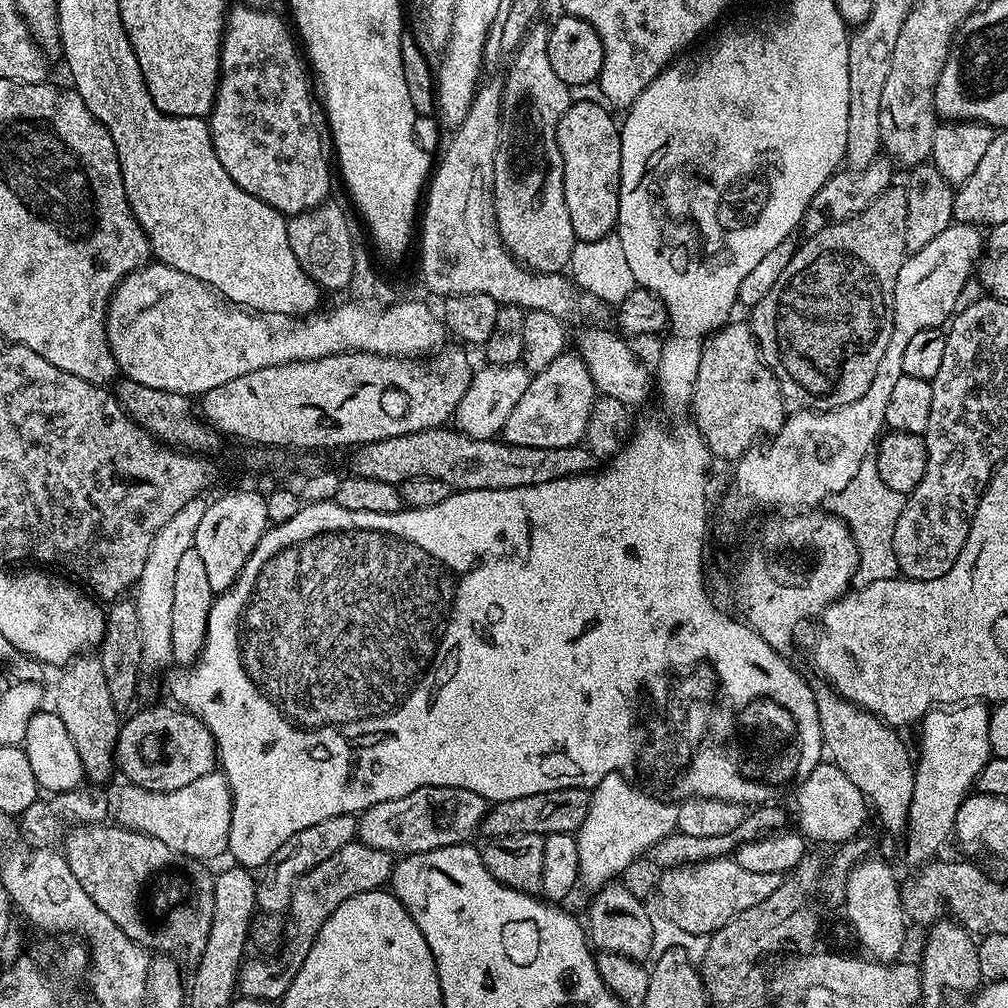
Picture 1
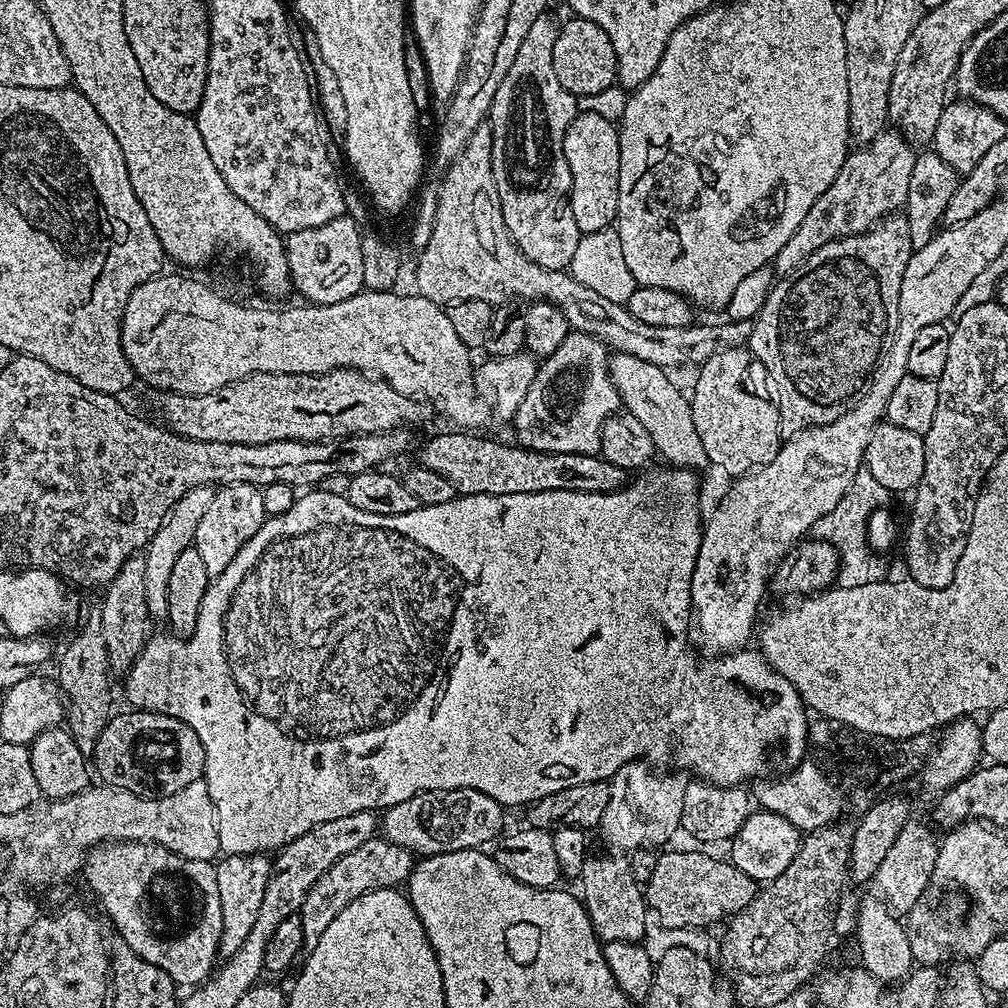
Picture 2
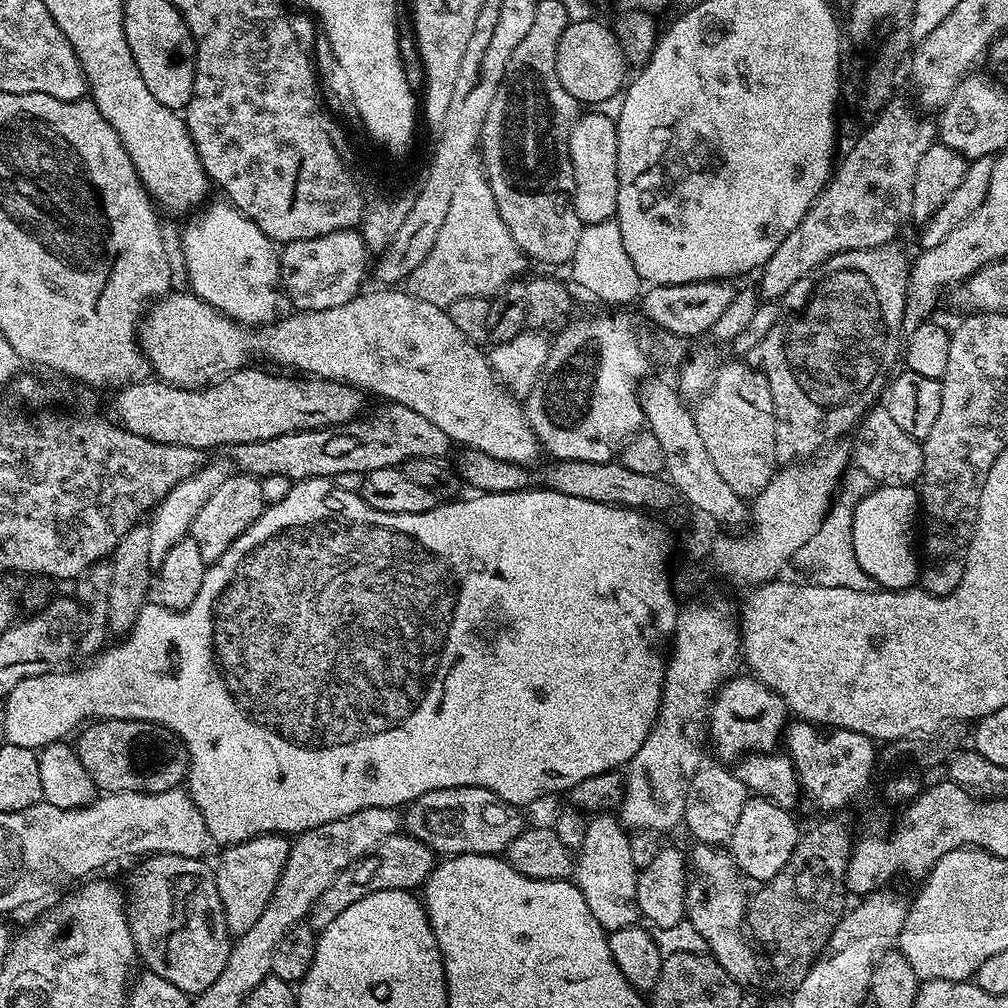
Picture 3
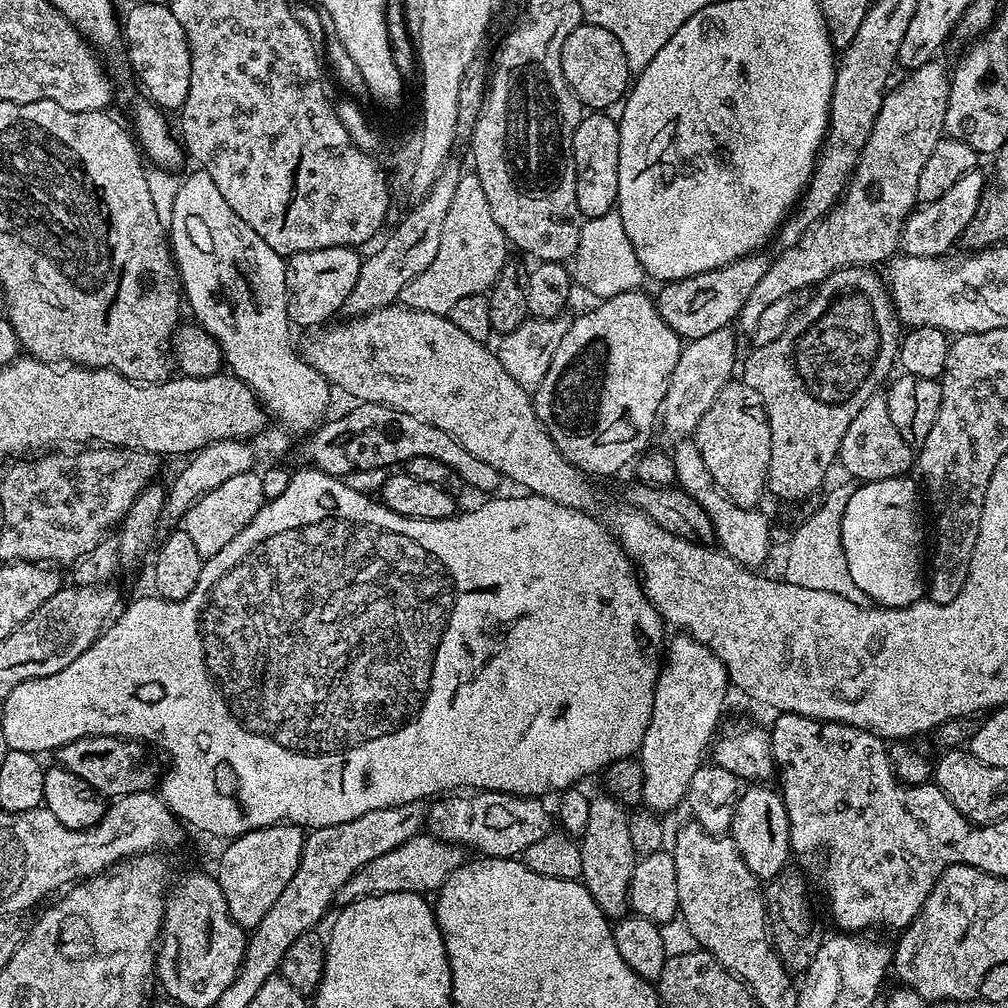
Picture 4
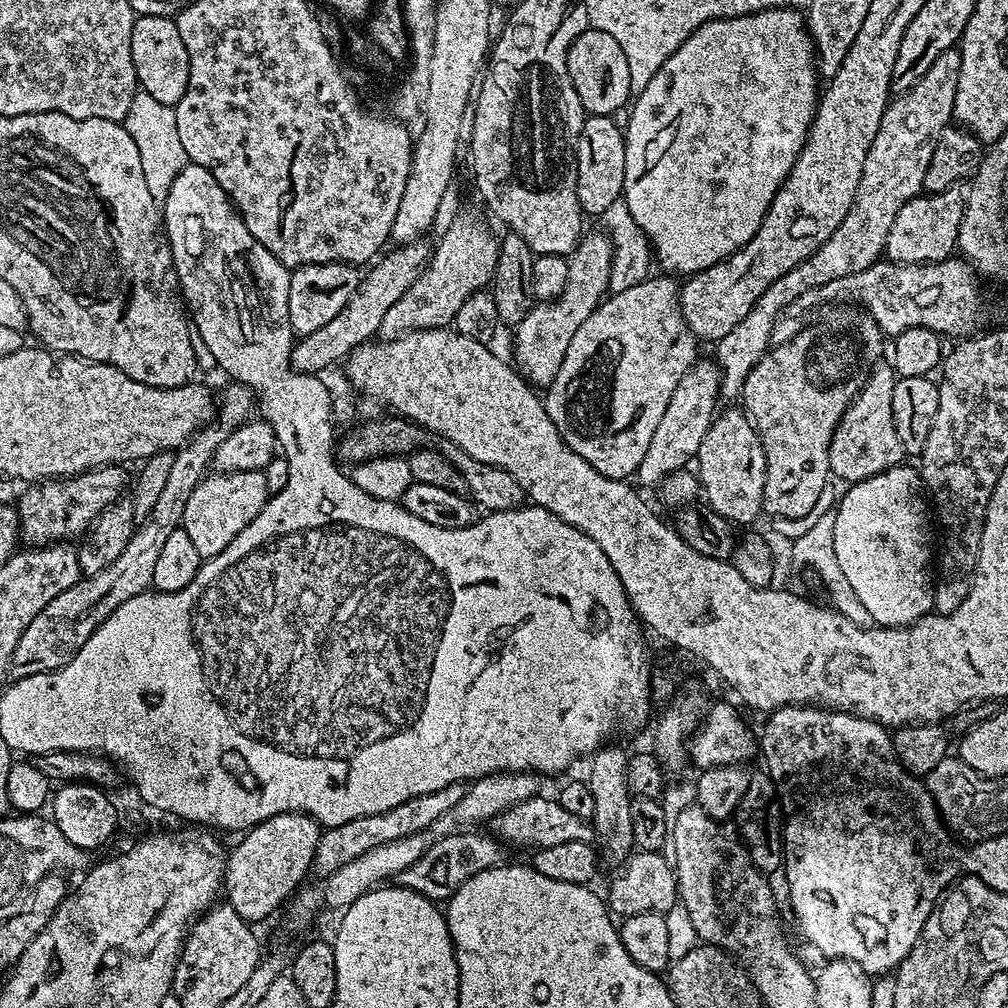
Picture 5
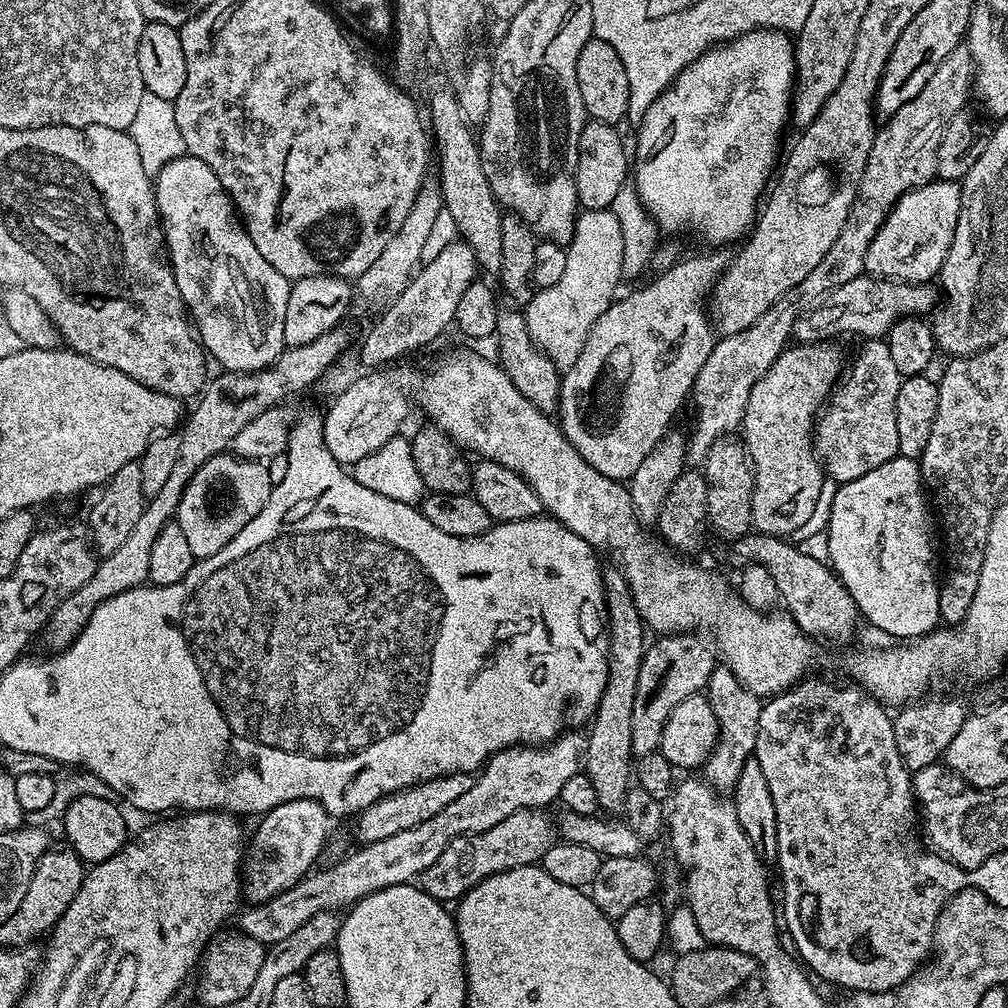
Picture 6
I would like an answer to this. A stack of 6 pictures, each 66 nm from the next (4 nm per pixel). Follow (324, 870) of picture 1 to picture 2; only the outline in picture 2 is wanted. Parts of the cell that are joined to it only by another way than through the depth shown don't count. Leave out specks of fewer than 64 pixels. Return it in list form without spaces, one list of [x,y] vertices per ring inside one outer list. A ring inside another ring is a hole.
[[[383,838],[367,840],[362,842],[362,846],[358,846],[358,850],[342,854],[342,858],[338,858],[338,862],[334,862],[334,866],[330,866],[330,870],[326,870],[326,874],[322,874],[318,882],[314,882],[310,894],[306,894],[306,902],[302,902],[300,907],[298,915],[302,922],[304,952],[310,953],[314,946],[318,946],[318,938],[322,938],[326,926],[330,926],[330,922],[334,922],[334,918],[338,918],[338,914],[342,914],[342,910],[346,910],[346,906],[354,902],[354,898],[370,890],[399,889],[407,885],[408,875],[413,867],[413,852],[402,846],[394,846]]]

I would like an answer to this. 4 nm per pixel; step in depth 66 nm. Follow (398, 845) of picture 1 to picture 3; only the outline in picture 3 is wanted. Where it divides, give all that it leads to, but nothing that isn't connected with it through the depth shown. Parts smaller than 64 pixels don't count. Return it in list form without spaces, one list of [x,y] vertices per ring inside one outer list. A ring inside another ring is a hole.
[[[443,788],[422,794],[407,805],[402,812],[402,828],[445,857],[462,852],[495,856],[507,853],[510,844],[524,832],[526,821],[520,812],[517,805],[505,804],[498,794],[485,788]]]

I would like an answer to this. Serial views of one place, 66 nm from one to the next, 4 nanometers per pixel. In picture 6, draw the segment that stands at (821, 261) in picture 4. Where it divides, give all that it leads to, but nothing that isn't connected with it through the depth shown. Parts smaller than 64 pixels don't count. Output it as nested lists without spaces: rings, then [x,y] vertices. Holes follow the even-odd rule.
[[[961,42],[934,70],[934,78],[926,82],[922,94],[912,98],[894,115],[887,119],[888,124],[877,131],[874,146],[870,146],[870,158],[866,158],[866,170],[862,174],[862,182],[858,186],[858,194],[854,198],[854,206],[846,218],[846,226],[842,226],[842,234],[834,241],[834,246],[826,250],[826,258],[798,282],[774,306],[754,322],[754,326],[746,326],[738,334],[720,336],[716,345],[710,350],[710,358],[698,370],[698,378],[692,383],[690,404],[696,407],[696,421],[692,424],[692,437],[687,437],[688,460],[693,465],[703,465],[708,451],[719,440],[731,437],[732,432],[741,427],[746,414],[746,406],[750,402],[750,390],[754,390],[754,382],[758,382],[774,366],[793,335],[795,320],[822,299],[828,291],[845,285],[851,279],[858,278],[864,272],[866,250],[870,250],[870,242],[874,242],[874,234],[886,222],[890,210],[906,193],[937,179],[938,148],[950,118],[954,114],[965,111],[964,104],[974,92],[974,69],[972,55],[967,43]]]

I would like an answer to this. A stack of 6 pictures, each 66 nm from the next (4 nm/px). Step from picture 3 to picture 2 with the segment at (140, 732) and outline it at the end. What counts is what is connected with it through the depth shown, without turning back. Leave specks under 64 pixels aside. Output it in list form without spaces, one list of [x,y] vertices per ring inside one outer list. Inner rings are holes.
[[[129,709],[128,712],[116,713],[109,717],[106,727],[99,735],[92,753],[92,764],[96,773],[107,787],[125,789],[127,792],[138,794],[139,797],[156,798],[169,797],[192,782],[203,779],[205,768],[205,751],[198,734],[190,726],[172,715],[144,709]]]

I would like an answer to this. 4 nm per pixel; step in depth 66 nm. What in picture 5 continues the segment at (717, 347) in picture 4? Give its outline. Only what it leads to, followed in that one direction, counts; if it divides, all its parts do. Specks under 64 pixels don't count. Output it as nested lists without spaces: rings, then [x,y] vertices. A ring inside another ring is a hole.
[[[697,359],[682,382],[678,382],[678,390],[674,390],[670,406],[666,406],[666,414],[662,414],[662,422],[658,422],[658,430],[654,430],[650,450],[646,450],[646,458],[642,458],[636,471],[634,480],[641,489],[656,488],[680,469],[687,469],[693,463],[698,446],[702,446],[702,438],[706,438],[706,430],[718,412],[716,400],[721,397],[720,366],[708,360]]]

